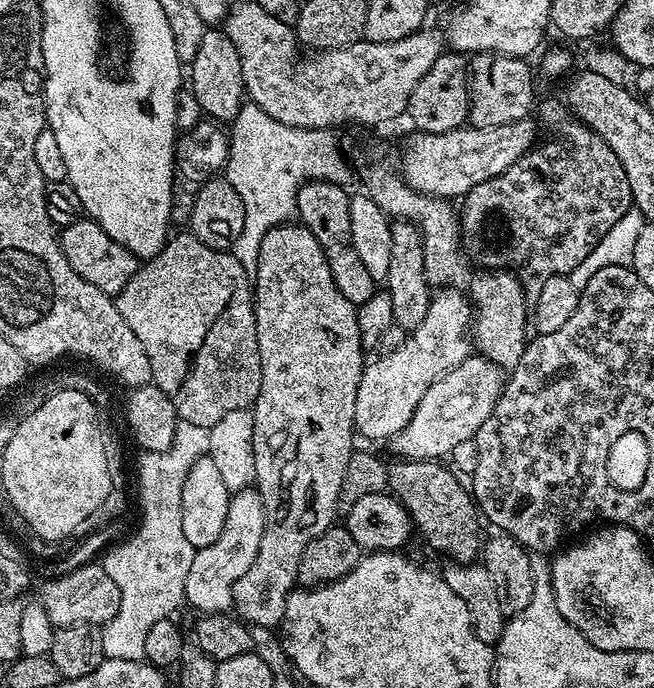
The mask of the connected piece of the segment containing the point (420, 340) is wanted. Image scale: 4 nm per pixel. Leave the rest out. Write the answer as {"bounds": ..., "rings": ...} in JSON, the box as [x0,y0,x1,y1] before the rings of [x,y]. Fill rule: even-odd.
{"bounds":[353,286,474,441],"rings":[[[451,286],[437,291],[432,297],[426,318],[413,332],[405,335],[402,346],[387,354],[377,355],[377,360],[365,363],[364,373],[358,382],[354,398],[353,425],[357,433],[372,440],[391,441],[412,420],[422,394],[438,378],[460,367],[468,359],[474,345],[470,329],[474,308],[463,291]]]}

